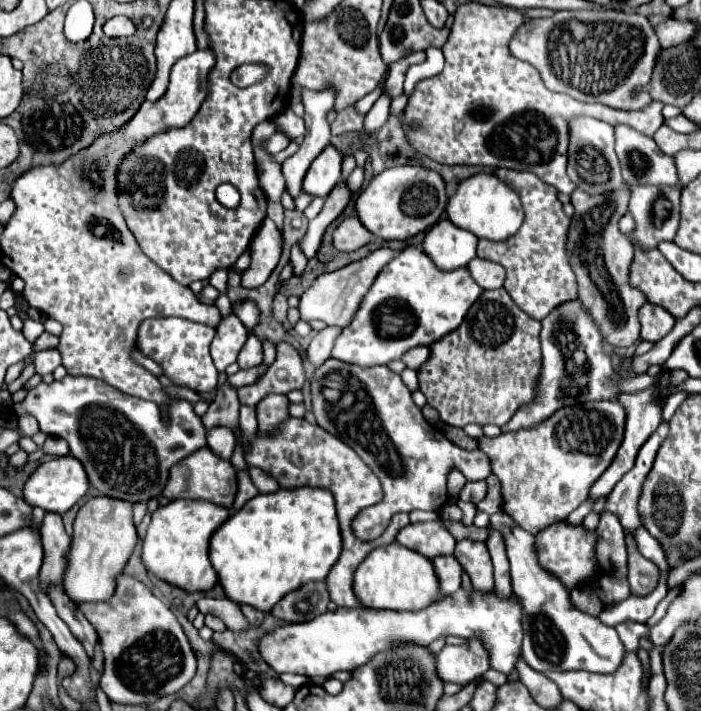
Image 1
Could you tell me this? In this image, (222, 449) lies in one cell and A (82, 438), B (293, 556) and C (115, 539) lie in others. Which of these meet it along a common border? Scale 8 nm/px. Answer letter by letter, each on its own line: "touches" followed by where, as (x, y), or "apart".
A: touches (205, 437)
B: apart
C: apart

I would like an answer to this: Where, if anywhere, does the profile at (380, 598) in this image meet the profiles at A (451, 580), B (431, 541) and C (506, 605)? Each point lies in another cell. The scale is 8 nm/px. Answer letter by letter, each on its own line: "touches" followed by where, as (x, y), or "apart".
A: touches (438, 578)
B: touches (414, 550)
C: touches (405, 610)

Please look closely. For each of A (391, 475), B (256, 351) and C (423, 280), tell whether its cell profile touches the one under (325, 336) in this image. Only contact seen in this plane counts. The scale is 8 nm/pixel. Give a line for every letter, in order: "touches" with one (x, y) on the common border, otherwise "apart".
A: touches (324, 362)
B: apart
C: touches (333, 343)

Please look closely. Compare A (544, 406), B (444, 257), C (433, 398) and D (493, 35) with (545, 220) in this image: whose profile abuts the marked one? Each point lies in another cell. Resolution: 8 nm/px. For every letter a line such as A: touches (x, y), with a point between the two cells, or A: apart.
A: touches (557, 306)
B: touches (476, 248)
C: touches (519, 306)
D: touches (530, 172)

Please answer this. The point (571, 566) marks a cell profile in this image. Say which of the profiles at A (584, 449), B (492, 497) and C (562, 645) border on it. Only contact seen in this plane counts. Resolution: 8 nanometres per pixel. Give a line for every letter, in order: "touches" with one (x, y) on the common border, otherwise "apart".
A: touches (549, 526)
B: apart
C: touches (547, 568)

